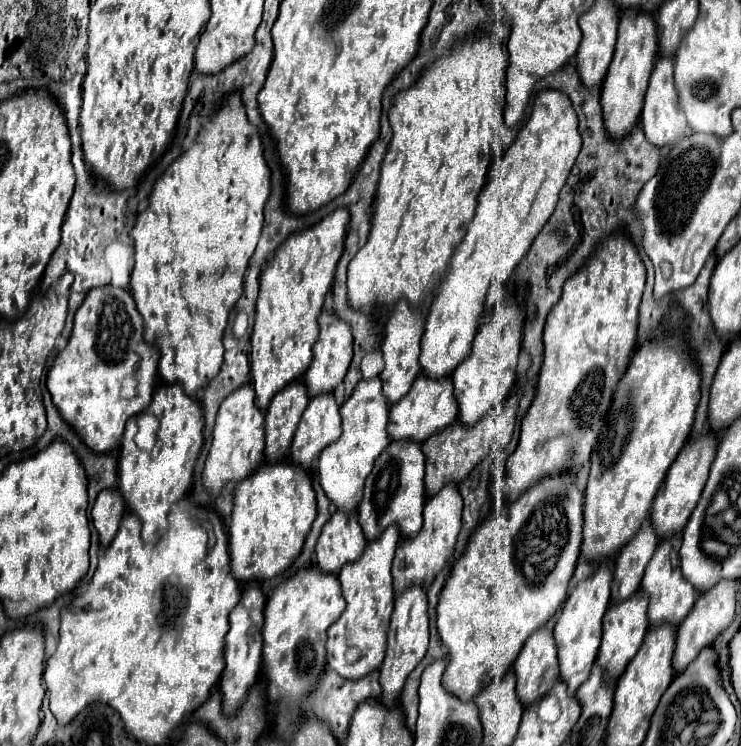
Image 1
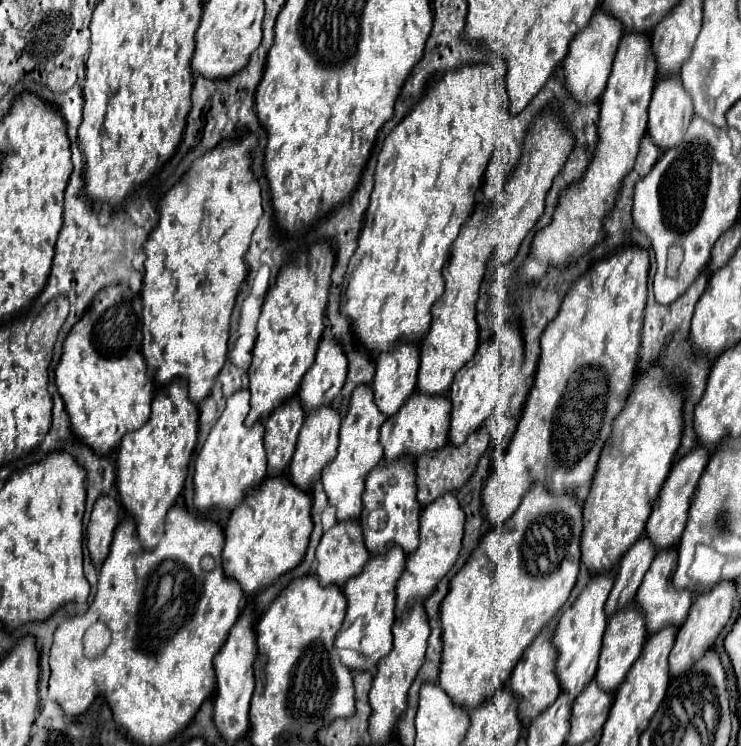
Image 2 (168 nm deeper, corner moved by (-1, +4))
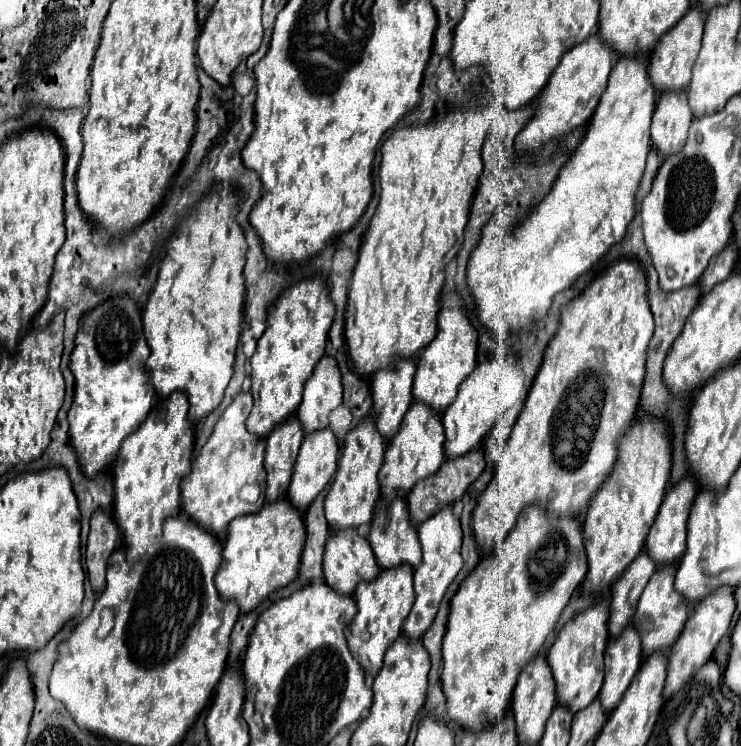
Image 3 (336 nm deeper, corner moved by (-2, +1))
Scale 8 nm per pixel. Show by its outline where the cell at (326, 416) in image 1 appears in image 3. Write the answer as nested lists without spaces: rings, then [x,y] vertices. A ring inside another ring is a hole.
[[[320,429],[314,433],[308,433],[304,437],[304,443],[300,447],[292,483],[288,489],[288,501],[296,505],[296,509],[306,511],[308,505],[318,497],[318,493],[330,483],[332,475],[336,473],[336,463],[338,463],[338,441],[330,429]]]

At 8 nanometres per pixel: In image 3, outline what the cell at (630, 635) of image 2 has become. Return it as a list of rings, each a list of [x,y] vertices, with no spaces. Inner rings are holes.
[[[628,625],[626,631],[620,637],[612,639],[604,651],[606,675],[598,699],[608,713],[614,711],[614,707],[622,699],[624,691],[628,689],[636,671],[640,669],[640,663],[642,663],[640,635],[632,625]]]

